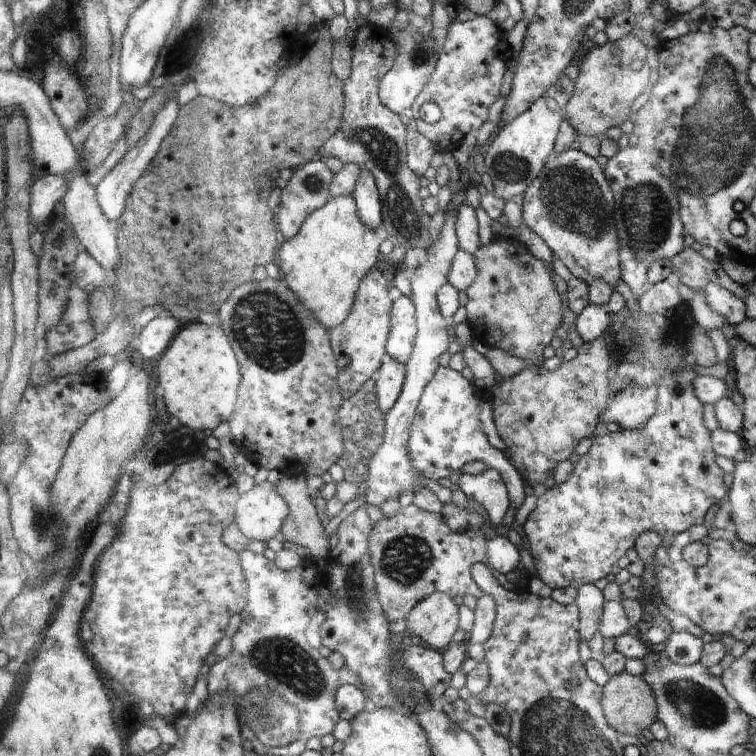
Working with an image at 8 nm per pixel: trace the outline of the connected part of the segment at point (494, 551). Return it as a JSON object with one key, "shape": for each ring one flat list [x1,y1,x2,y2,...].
{"shape":[[495,536,487,540,487,556,489,556,487,568,495,574,511,574,519,566,517,546,513,544,511,538,505,536]]}

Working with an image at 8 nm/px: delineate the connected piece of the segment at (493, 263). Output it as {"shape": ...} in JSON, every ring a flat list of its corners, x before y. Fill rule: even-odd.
{"shape":[[493,230,487,246,479,246,473,258,477,276,467,290,469,304,465,306,473,340,489,350,503,350,521,358,525,362,523,370,541,368,541,350,545,346,537,346,537,342,547,344,561,322,561,298,551,280,553,266,535,260,517,230]]}

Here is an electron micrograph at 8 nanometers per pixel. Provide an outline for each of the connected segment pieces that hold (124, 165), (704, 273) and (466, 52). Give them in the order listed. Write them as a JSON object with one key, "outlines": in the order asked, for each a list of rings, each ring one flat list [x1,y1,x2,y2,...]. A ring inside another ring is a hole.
{"outlines":[[[175,96,175,98,171,98,171,100,167,102,167,106,155,116,155,122,153,122,153,126,151,126,151,134,149,134,145,140,141,140,135,148,131,148,131,150,127,152,127,156,97,184,97,188,95,188,95,190,97,190,97,204,99,204,101,212,105,212,105,216,107,216,109,220,117,220,117,218,125,212,125,202,127,202,131,190,135,188,137,180,147,172,149,162,157,156,157,152,159,152,159,148,161,148,161,142,165,140,165,136,171,134,171,130,173,130,177,118,179,118,179,100,177,100,177,96]],[[685,248,679,254,675,254,671,260,671,276,675,282,681,282,685,286,689,286,695,292,703,292,707,284,719,284,721,288,725,288,727,292,735,294,737,298,745,300,747,298,747,286,735,284,733,280,729,280,729,276,721,270,721,266,717,262,709,262,705,258,701,258,699,252]],[[475,16,469,22,453,20,437,70,429,86,425,86,411,108,411,114,415,114,425,102,435,102,441,108,441,120,437,124,417,120,417,130,433,142,437,152,445,154,459,150,465,136,471,130,477,132,477,128,487,120,487,108,495,100,501,76,505,72,505,58,509,54,513,54,513,50,509,48,505,36,487,16]]]}

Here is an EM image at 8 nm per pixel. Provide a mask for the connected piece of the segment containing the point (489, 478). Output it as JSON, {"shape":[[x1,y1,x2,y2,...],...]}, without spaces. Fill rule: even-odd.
{"shape":[[485,470,483,474,477,474,477,476,461,472,459,488,463,490,463,494,467,498,475,500,479,506,485,508,485,512,489,514,489,520,495,528,501,524,501,518,503,518,507,506,511,504,511,500,509,500,509,492,507,492,501,476,495,470]]}

